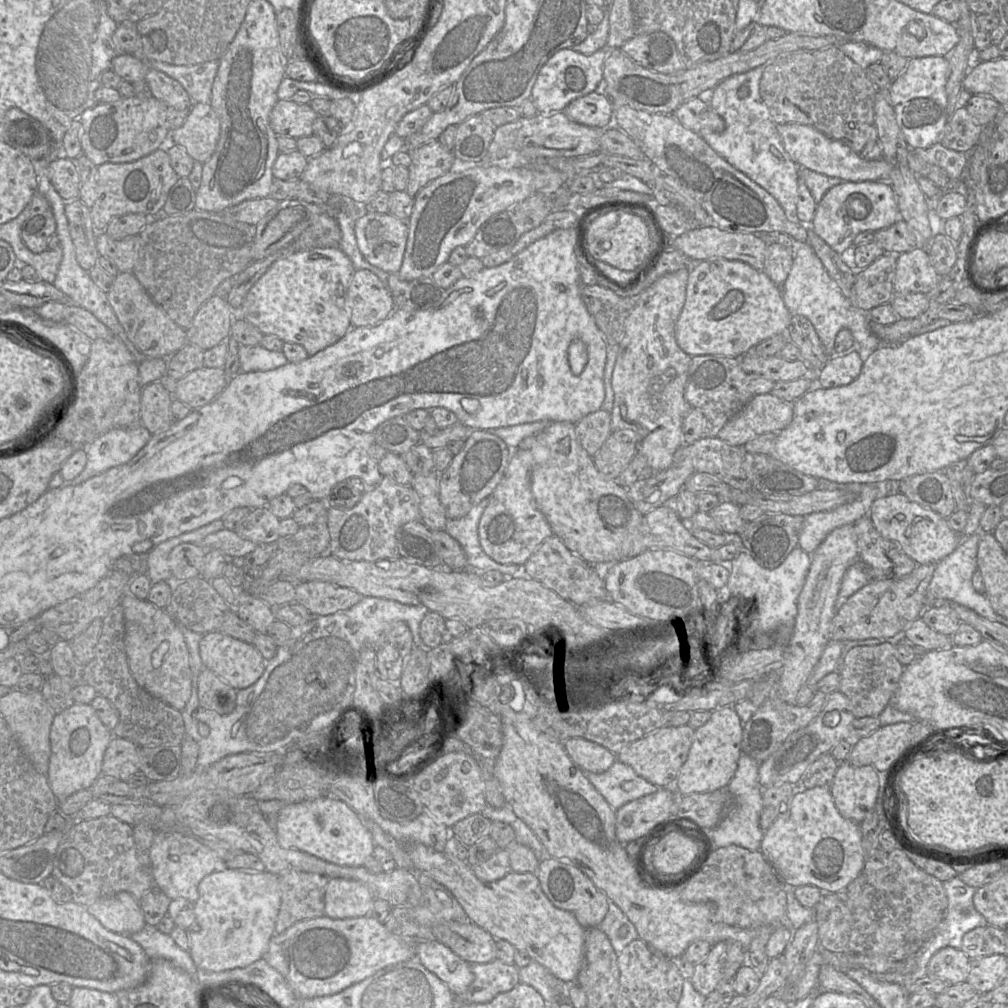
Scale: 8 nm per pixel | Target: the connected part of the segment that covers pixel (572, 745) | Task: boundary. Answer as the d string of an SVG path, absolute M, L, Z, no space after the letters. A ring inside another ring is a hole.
M585 738L567 739L563 746L582 771L602 773L616 761L616 755L610 750Z

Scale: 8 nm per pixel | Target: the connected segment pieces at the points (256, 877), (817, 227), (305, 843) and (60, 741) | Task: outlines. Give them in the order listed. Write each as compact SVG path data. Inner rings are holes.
M226 868L205 876L198 885L199 897L194 903L195 921L187 929L189 950L199 971L221 972L243 968L264 957L281 905L278 876L268 871L246 872Z
M887 181L845 182L829 189L817 205L814 219L808 225L835 252L841 254L853 244L855 237L864 231L877 232L898 221L899 210L892 187Z
M320 797L283 807L277 814L275 833L283 848L297 849L341 866L362 867L375 847L363 819L335 797Z
M74 703L55 714L50 728L51 755L47 780L57 801L90 788L101 775L104 753L112 739L109 731L90 704Z

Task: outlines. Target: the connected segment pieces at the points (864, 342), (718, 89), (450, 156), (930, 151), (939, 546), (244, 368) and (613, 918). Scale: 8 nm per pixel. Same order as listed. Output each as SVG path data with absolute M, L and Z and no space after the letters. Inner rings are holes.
M793 240L793 262L787 279L780 287L782 299L791 316L806 317L814 326L825 353L833 355L834 342L841 329L851 331L855 344L861 350L874 351L884 343L872 333L868 313L855 307L846 298L837 283L829 276L819 257L807 242Z
M760 65L717 84L708 94L707 101L712 110L724 120L725 129L721 133L700 131L698 134L719 156L767 191L779 203L787 219L796 223L799 221L797 193L800 168L785 151L777 124L772 120L760 96L763 72L764 66ZM741 86L747 86L749 89L749 94L744 99L737 96Z
M431 140L408 151L412 162L408 166L406 192L413 198L430 181L449 172L455 159L453 151L446 149L438 140Z
M939 141L925 149L911 150L925 162L943 168L950 179L960 178L968 161L966 153L948 149Z
M899 491L877 498L868 514L876 530L883 538L896 543L917 565L938 563L951 554L964 538L980 532L980 519L987 506L972 501L968 508L968 519L962 533L953 531L938 513L910 501Z
M262 345L239 346L240 370L242 372L268 371L288 363L282 351L271 351Z
M609 899L608 912L598 927L607 935L617 955L633 940L639 938L634 924L620 908Z

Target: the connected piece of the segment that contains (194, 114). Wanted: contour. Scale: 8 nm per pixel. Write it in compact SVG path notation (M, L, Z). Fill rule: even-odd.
M194 103L183 124L170 131L173 142L181 146L194 161L206 162L214 153L220 136L220 119L210 104Z

